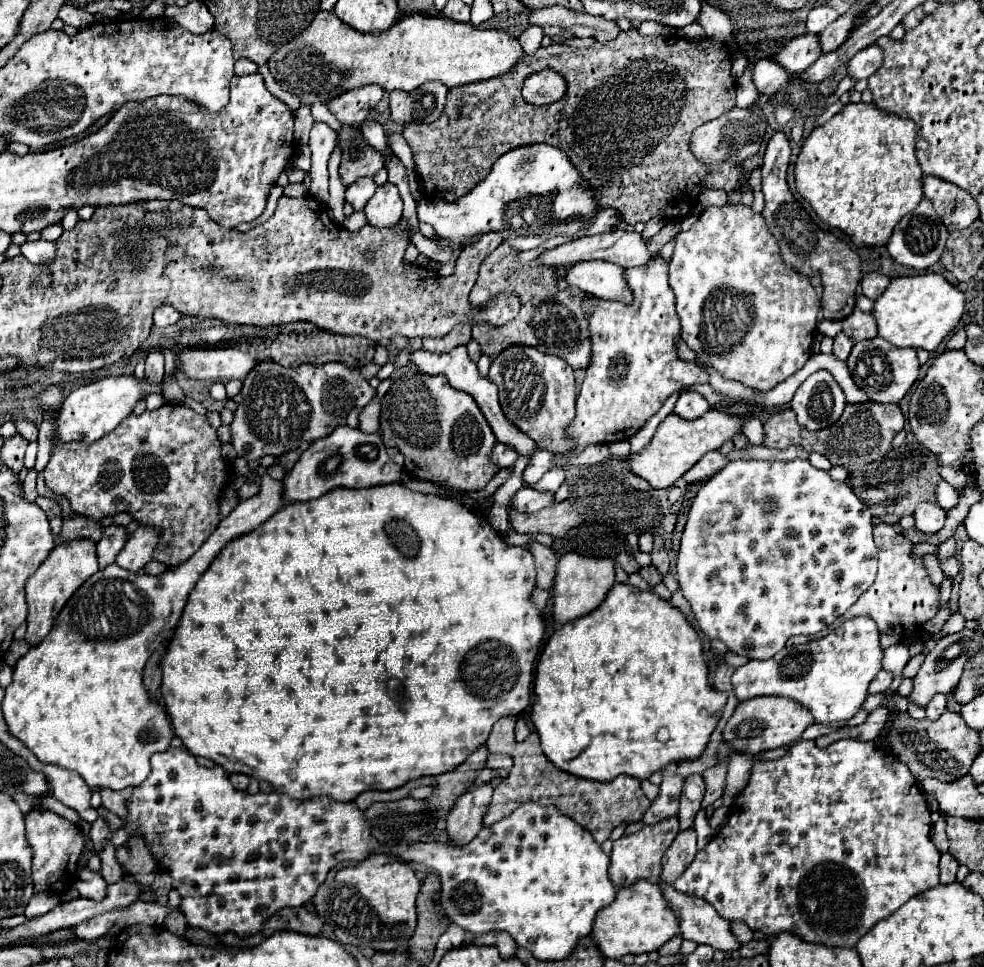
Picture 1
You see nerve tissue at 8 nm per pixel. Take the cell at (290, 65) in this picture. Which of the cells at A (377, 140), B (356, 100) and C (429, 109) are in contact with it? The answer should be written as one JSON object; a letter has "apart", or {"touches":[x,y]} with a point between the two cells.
{"A":"apart","B":{"touches":[357,87]},"C":{"touches":[417,87]}}

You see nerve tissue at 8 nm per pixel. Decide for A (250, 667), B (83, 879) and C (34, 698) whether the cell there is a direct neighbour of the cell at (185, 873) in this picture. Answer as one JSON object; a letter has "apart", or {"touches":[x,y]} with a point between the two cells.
{"A":{"touches":[312,798]},"B":"apart","C":{"touches":[150,765]}}

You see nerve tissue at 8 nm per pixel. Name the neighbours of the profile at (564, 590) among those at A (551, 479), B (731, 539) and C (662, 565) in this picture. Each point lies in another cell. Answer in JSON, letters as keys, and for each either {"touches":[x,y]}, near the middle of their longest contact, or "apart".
{"A":"apart","B":"apart","C":"apart"}

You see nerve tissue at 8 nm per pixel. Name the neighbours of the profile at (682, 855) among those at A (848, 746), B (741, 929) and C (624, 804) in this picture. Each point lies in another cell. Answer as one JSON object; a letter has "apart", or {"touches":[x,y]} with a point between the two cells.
{"A":{"touches":[685,869]},"B":"apart","C":"apart"}

